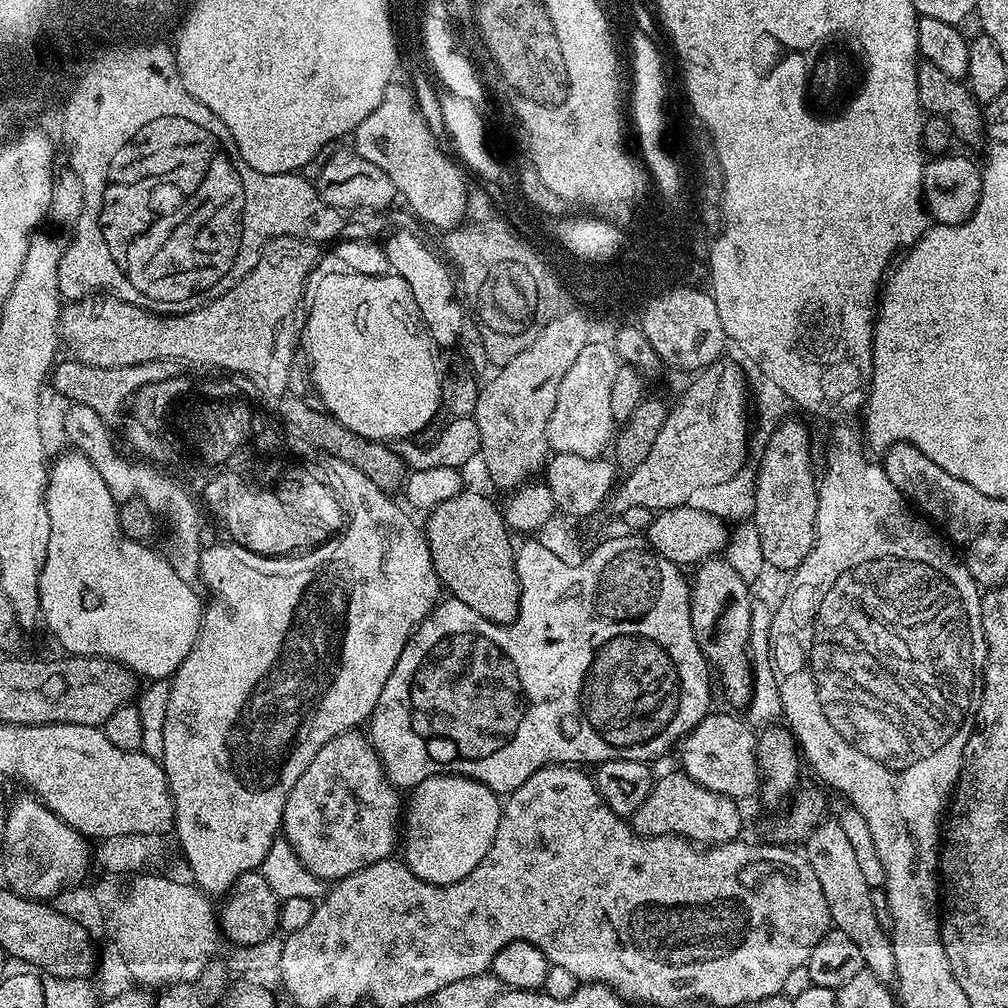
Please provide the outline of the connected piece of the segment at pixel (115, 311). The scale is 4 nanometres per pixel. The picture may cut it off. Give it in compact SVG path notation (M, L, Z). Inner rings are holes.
M279 236L265 244L250 274L199 308L179 314L161 314L139 304L119 300L111 294L96 294L69 303L61 311L59 337L63 347L68 347L67 355L86 366L128 367L155 360L175 360L184 366L201 364L204 368L225 368L228 372L237 372L245 376L262 395L280 398L289 391L287 368L292 364L292 335L298 332L296 311L300 308L300 299L303 296L305 299L309 287L308 275L315 270L319 260L321 263L321 249L311 240Z

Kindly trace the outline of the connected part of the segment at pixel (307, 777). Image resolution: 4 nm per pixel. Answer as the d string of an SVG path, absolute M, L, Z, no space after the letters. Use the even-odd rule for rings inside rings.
M353 730L343 732L334 738L330 738L330 742L326 742L326 746L322 746L322 750L318 750L318 754L314 754L314 762L310 762L310 766L306 766L306 774L302 774L298 778L298 782L294 782L294 786L290 790L290 794L286 798L286 806L282 814L282 836L292 847L294 854L300 859L303 867L325 882L335 882L346 878L350 874L354 874L358 870L362 870L366 866L374 866L374 862L382 862L389 859L393 855L392 852L397 851L398 837L402 832L402 800L400 804L401 793L396 785L388 781L388 776L384 772L384 768L380 765L380 759L376 751L372 749L371 739L367 735L363 736L363 731Z

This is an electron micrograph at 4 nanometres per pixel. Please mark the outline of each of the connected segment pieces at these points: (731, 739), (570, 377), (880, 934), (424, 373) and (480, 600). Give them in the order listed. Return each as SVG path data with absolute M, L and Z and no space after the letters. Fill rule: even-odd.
M709 711L678 745L679 767L690 778L708 790L728 796L731 800L744 802L747 796L761 791L761 770L756 760L757 733L747 719L739 720L731 711Z
M589 342L582 354L578 354L574 366L566 370L548 423L548 446L553 453L578 454L582 458L605 455L604 447L613 443L618 428L614 414L610 414L610 389L617 367L618 359L611 343Z
M839 819L821 820L808 835L808 839L803 841L802 851L810 862L810 870L814 870L818 883L822 885L822 894L826 894L826 906L830 910L835 931L847 934L858 946L858 950L862 950L865 969L872 972L874 978L889 986L895 985L892 937L889 929L883 928L875 916L874 903L871 902L873 888L866 882L861 868L858 867L858 854L854 854Z
M330 270L326 274L317 282L316 289L315 284L311 289L312 306L308 317L302 320L304 352L312 363L319 403L339 424L367 440L404 442L423 433L442 408L442 372L436 369L437 349L424 325L418 302L410 294L410 286L395 274L367 276L345 270Z
M465 490L454 498L442 502L442 506L433 508L427 513L428 525L422 531L430 546L430 558L434 562L434 570L438 574L441 585L450 591L451 599L466 602L470 610L482 614L491 624L512 624L518 618L520 609L520 579L516 573L516 548L512 544L513 537L504 522L501 505L495 504L488 496L480 492Z

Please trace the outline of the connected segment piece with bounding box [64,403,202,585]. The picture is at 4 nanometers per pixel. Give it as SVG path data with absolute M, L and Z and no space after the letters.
M69 403L64 412L64 432L72 439L71 447L80 452L92 465L94 470L102 476L102 482L106 484L106 490L117 502L131 502L143 500L148 505L148 511L162 518L168 523L168 541L162 547L163 555L170 566L174 568L174 574L182 578L187 584L195 585L200 580L200 514L201 505L197 497L191 496L178 481L172 476L167 476L167 471L153 466L148 462L131 464L130 461L120 456L114 450L112 439L114 433L98 413L89 406L77 403Z

